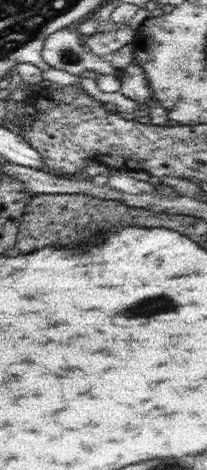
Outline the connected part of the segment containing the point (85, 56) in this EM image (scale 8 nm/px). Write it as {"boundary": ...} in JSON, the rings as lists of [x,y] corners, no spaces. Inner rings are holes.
{"boundary":[[[78,26],[62,28],[45,38],[42,57],[52,68],[66,70],[75,75],[85,70],[119,75],[133,59],[134,44],[132,42],[106,56],[91,52],[84,46]]]}

